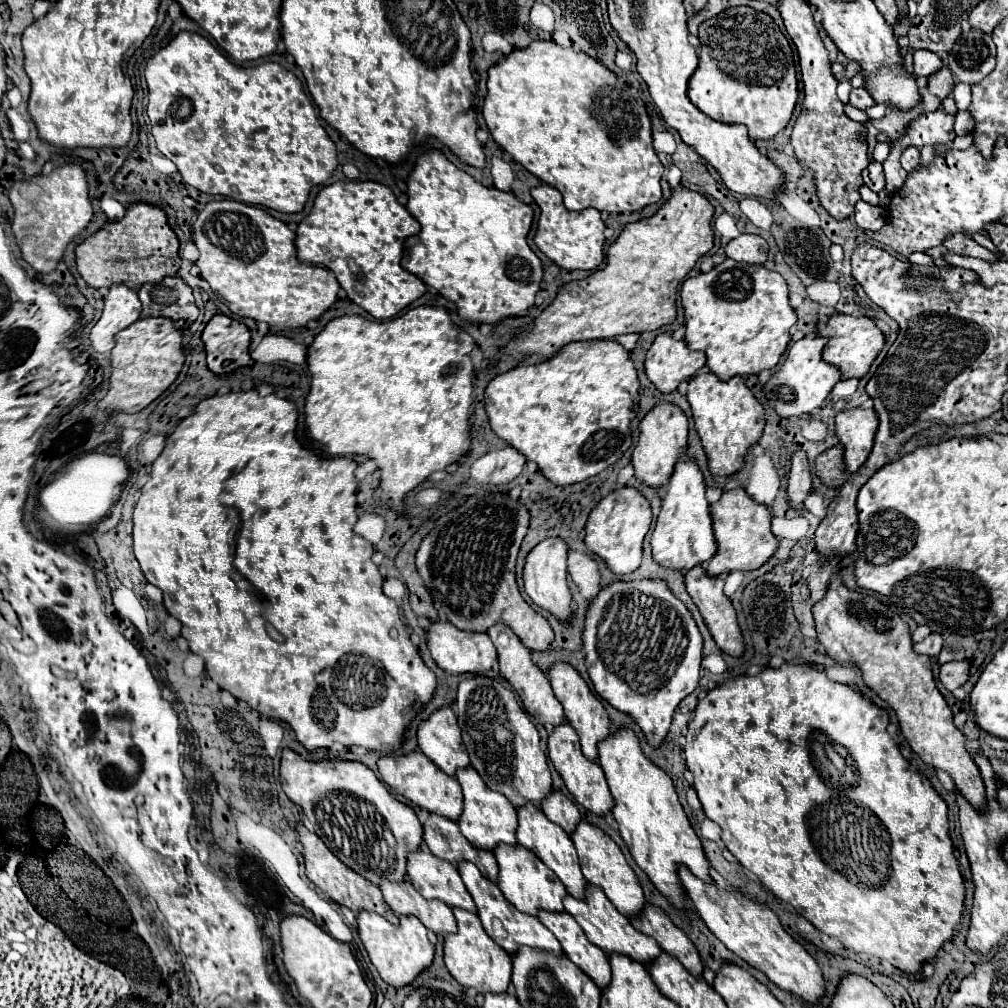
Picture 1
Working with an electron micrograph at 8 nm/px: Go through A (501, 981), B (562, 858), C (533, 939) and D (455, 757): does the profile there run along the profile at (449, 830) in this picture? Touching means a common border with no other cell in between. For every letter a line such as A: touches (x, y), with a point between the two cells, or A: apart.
A: apart
B: apart
C: touches (478, 869)
D: apart

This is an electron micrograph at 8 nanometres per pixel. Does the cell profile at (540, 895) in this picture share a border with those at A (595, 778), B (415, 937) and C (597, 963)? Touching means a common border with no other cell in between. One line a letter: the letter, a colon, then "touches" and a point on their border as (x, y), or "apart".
A: apart
B: apart
C: touches (549, 911)

